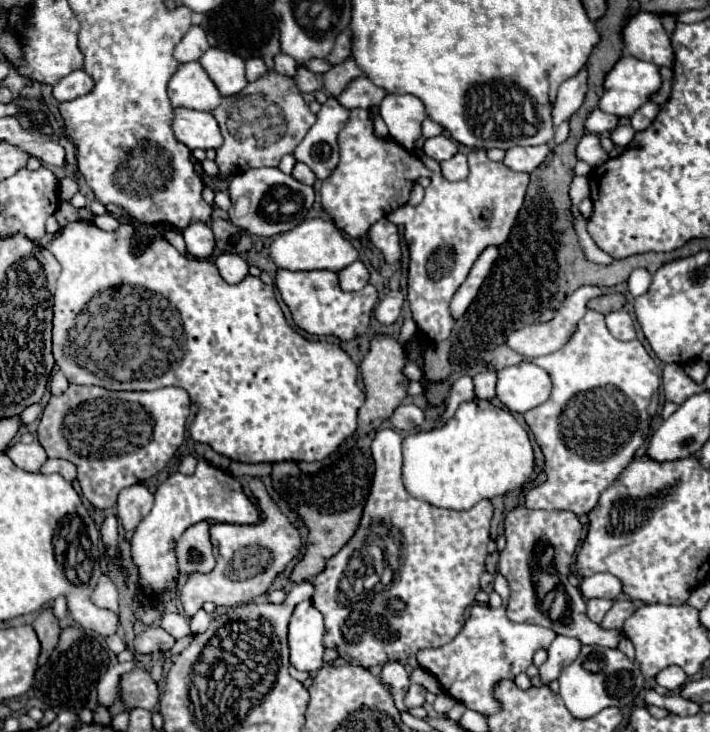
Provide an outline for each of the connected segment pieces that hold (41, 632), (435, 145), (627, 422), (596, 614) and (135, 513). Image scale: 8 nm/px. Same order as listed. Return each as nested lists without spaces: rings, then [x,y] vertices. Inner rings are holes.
[[[43,610],[35,622],[33,622],[33,630],[37,632],[37,638],[41,642],[41,652],[53,652],[53,648],[57,646],[57,638],[59,638],[59,622],[57,618],[51,614],[51,610]]]
[[[435,136],[435,138],[427,138],[425,144],[423,144],[423,152],[435,160],[447,160],[451,156],[457,154],[457,144],[447,138],[447,136]]]
[[[587,310],[583,320],[577,324],[577,330],[561,350],[531,358],[531,362],[547,370],[553,380],[553,392],[547,402],[525,412],[525,422],[543,450],[547,470],[547,482],[527,492],[525,506],[543,510],[571,510],[577,516],[591,512],[601,492],[617,480],[621,470],[629,466],[637,448],[649,436],[647,408],[653,394],[659,390],[659,368],[639,340],[615,340],[603,322],[603,314],[595,310]]]
[[[587,600],[587,616],[593,622],[601,622],[611,606],[613,606],[613,600]]]
[[[135,484],[121,490],[117,500],[117,516],[121,518],[125,540],[131,540],[133,530],[151,508],[153,508],[153,494],[145,484]]]

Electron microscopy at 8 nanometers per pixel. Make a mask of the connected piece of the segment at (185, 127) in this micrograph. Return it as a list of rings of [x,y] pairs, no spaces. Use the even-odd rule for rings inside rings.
[[[175,108],[171,128],[173,128],[175,138],[179,142],[183,142],[189,150],[193,150],[193,148],[201,148],[201,150],[219,148],[223,142],[219,126],[217,126],[211,112]]]

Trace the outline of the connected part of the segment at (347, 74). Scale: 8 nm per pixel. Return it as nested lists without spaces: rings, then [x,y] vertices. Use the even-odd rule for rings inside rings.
[[[353,58],[345,60],[343,64],[337,64],[337,66],[333,66],[327,74],[323,74],[325,92],[327,92],[329,96],[339,96],[339,94],[345,90],[345,86],[347,86],[351,80],[359,78],[361,74],[363,74],[363,70],[353,62]]]

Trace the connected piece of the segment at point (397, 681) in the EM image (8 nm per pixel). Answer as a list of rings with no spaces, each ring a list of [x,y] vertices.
[[[387,662],[381,670],[381,682],[389,686],[389,692],[391,692],[395,706],[399,710],[407,710],[405,704],[403,704],[403,696],[405,696],[411,682],[409,682],[409,676],[407,676],[407,670],[403,668],[403,664]]]

